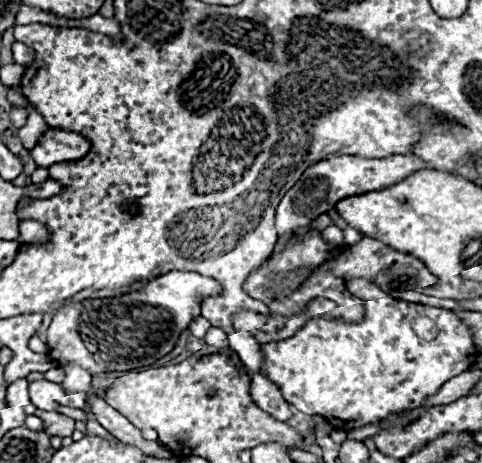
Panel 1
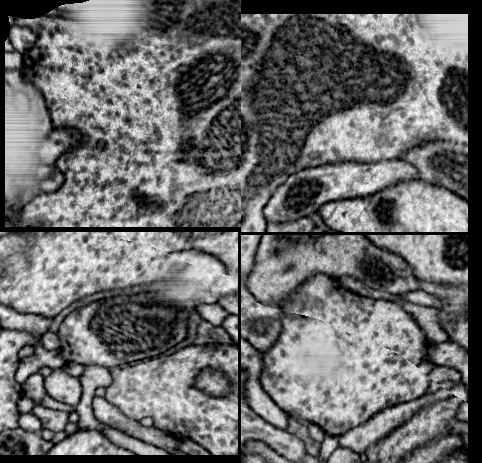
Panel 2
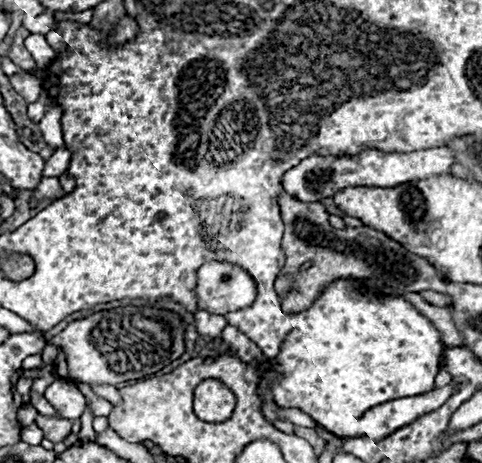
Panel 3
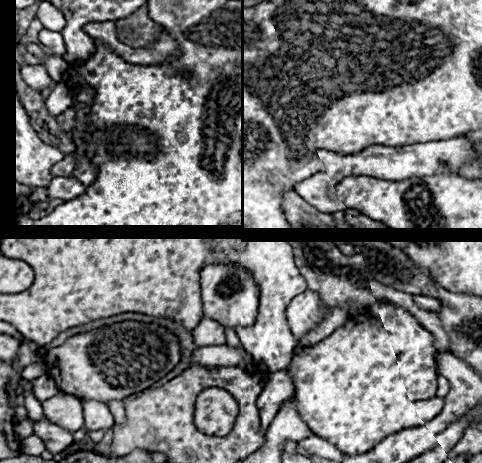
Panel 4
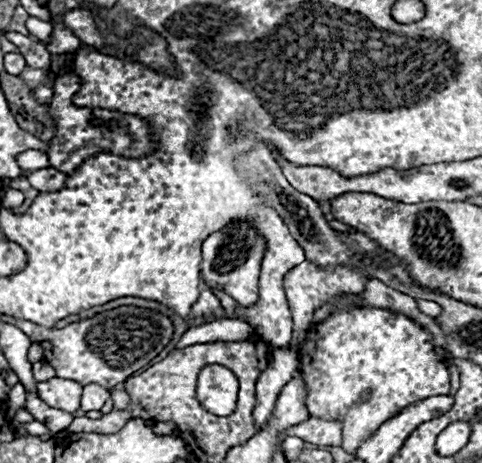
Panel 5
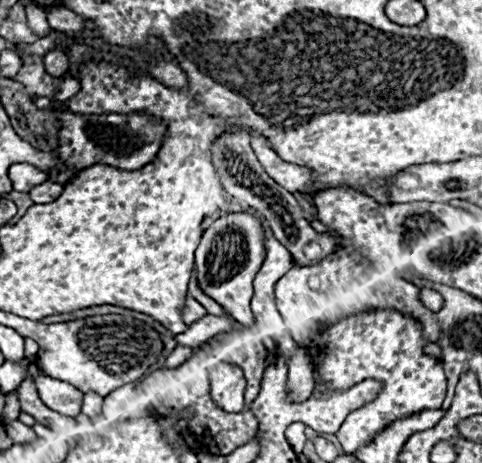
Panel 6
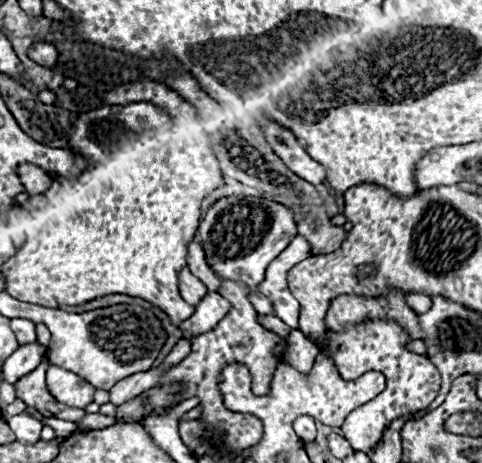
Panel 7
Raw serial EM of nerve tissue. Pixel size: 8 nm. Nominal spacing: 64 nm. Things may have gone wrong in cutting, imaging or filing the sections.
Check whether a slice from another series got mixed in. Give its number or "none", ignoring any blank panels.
none

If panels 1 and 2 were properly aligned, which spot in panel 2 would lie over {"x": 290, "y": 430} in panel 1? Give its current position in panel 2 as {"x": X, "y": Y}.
{"x": 284, "y": 439}

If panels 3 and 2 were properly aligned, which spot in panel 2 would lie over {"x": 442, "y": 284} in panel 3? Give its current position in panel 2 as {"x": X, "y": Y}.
{"x": 417, "y": 285}

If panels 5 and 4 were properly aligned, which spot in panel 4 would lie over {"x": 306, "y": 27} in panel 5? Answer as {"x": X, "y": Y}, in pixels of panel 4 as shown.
{"x": 297, "y": 15}

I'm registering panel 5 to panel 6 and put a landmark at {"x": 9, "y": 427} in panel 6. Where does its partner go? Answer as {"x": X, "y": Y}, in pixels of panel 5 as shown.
{"x": 9, "y": 426}

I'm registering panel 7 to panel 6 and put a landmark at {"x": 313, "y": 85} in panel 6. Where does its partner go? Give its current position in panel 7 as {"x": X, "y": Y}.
{"x": 326, "y": 80}

